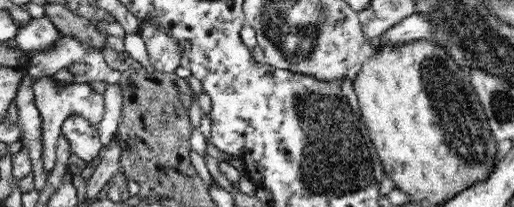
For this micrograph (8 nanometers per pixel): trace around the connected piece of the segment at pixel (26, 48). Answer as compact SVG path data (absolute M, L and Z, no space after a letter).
M48 18L32 19L26 26L20 26L16 42L24 53L50 50L61 41L61 34Z

